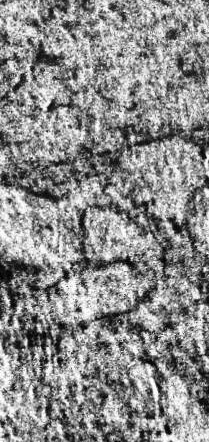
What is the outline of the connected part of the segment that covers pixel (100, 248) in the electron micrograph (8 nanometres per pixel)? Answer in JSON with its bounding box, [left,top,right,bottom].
[84,207,166,281]

